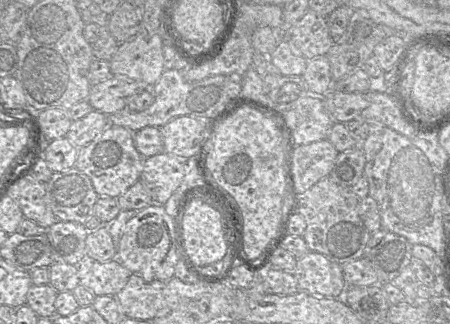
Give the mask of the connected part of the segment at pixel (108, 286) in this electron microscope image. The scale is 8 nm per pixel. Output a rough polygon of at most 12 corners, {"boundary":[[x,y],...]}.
{"boundary":[[117,259],[78,263],[79,283],[95,296],[116,295],[131,272]]}

